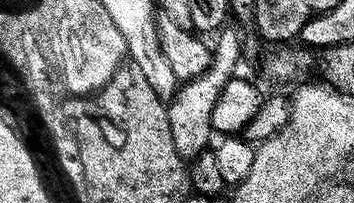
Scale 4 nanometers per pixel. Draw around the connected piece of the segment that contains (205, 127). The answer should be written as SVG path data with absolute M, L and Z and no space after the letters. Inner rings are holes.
M232 25L225 26L215 36L215 39L216 43L214 42L212 47L212 64L206 69L206 73L181 82L176 94L167 104L170 133L174 137L174 149L185 161L191 161L209 150L214 139L212 129L214 105L218 102L222 89L226 89L226 85L237 74L236 66L240 63L240 35L232 28Z

